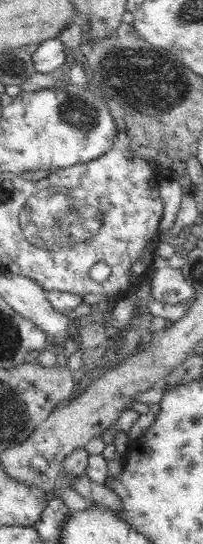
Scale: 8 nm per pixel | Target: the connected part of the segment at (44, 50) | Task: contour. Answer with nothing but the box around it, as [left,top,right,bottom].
[31,37,72,74]

